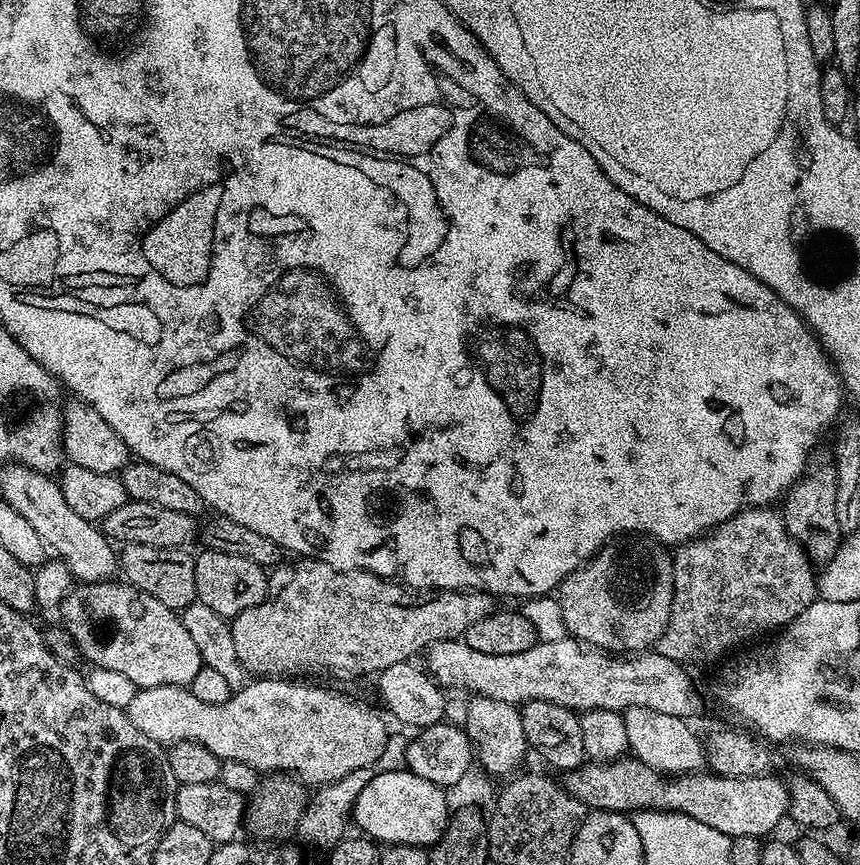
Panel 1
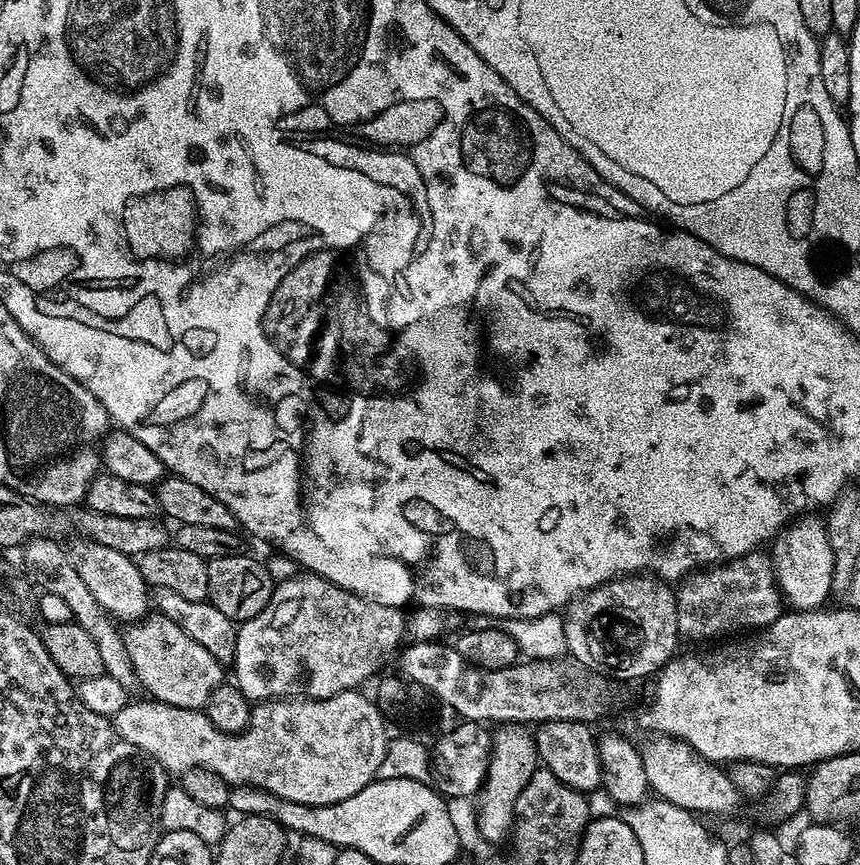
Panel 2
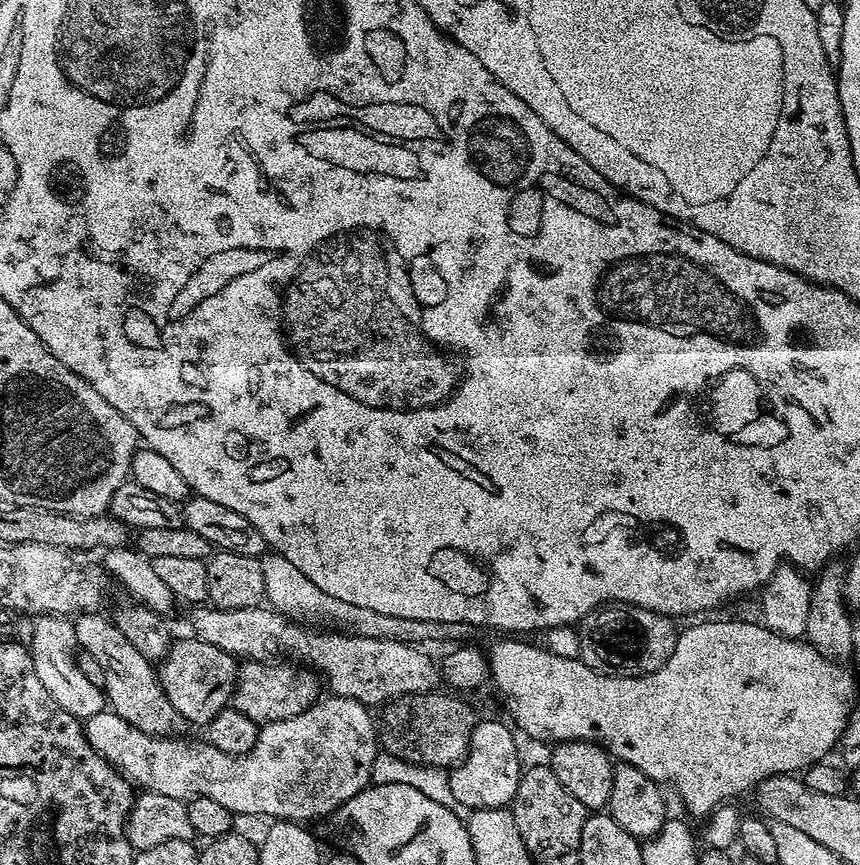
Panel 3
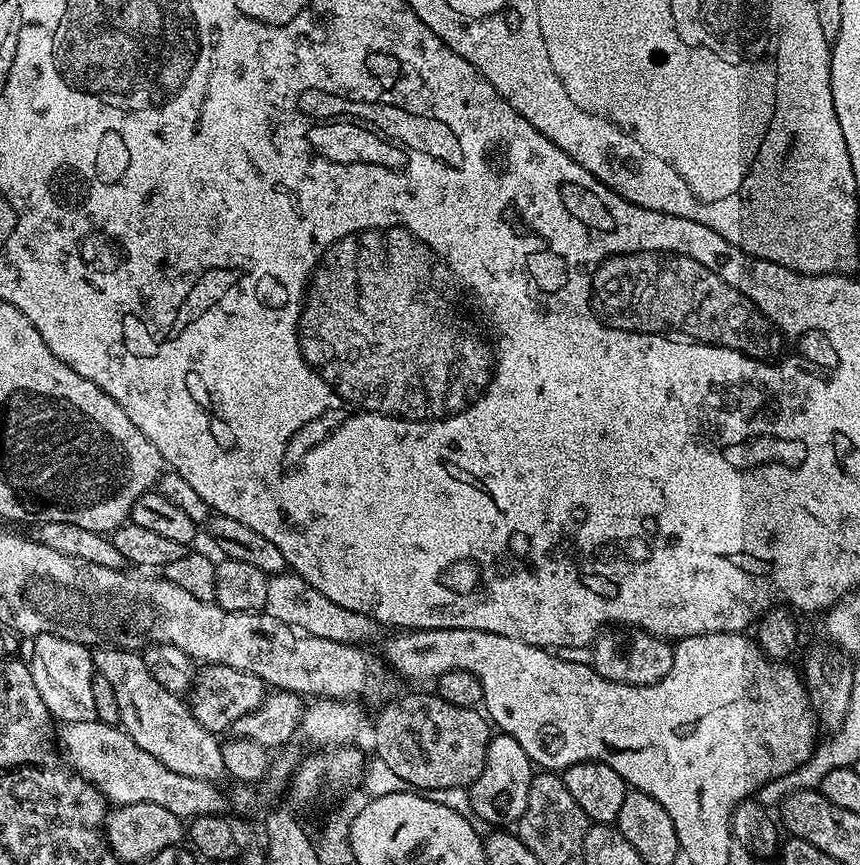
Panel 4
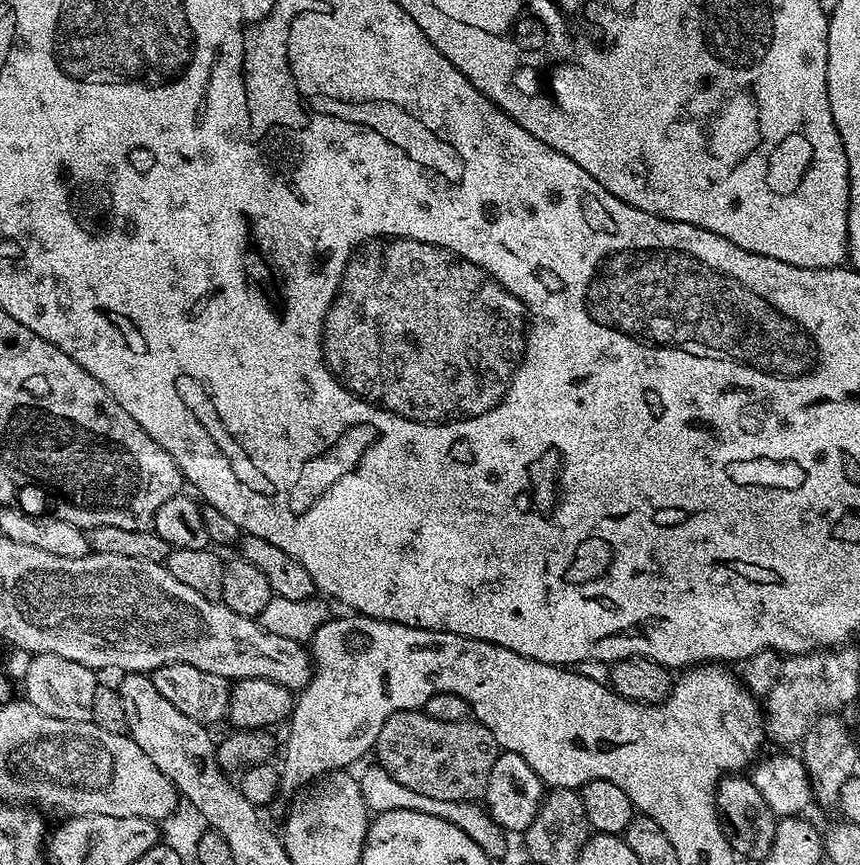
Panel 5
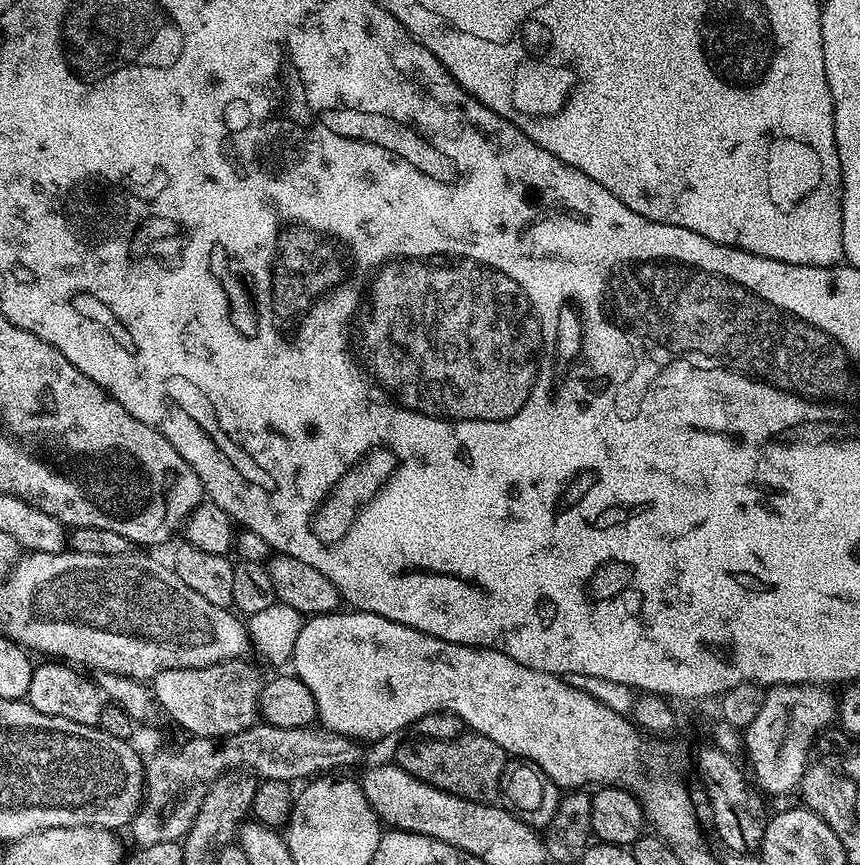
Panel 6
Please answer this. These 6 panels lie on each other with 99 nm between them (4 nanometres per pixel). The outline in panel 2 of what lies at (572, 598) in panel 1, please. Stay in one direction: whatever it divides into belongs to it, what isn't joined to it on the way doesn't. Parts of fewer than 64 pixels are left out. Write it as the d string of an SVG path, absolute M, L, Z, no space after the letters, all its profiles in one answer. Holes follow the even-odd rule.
M651 574L621 576L608 584L600 585L599 588L590 589L583 596L577 596L563 613L568 656L593 673L604 673L604 616L606 612L622 612L626 616L642 620L642 626L646 630L652 630L654 626L666 622L670 626L668 630L672 632L672 641L677 645L681 643L682 637L678 630L678 606L673 585Z

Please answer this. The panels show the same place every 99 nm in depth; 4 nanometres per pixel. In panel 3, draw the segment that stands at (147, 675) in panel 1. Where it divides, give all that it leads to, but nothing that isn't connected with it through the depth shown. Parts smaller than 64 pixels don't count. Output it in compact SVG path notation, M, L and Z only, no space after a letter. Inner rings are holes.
M199 638L177 639L168 649L158 668L160 685L164 687L170 706L180 715L181 721L207 726L224 708L233 703L236 695L237 657L226 650Z

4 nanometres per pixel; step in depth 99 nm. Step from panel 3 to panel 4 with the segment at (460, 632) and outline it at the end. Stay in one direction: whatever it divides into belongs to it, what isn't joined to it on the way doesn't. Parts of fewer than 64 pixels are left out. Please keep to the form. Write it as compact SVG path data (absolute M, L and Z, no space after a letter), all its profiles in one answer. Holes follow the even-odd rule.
M281 574L269 579L266 612L267 615L278 618L278 622L302 632L309 632L311 636L330 638L330 642L366 646L370 640L378 639L382 632L382 625L374 618L358 614L354 610L346 610L346 606L338 606L338 602L330 602L326 594L314 590L310 582L295 574Z

